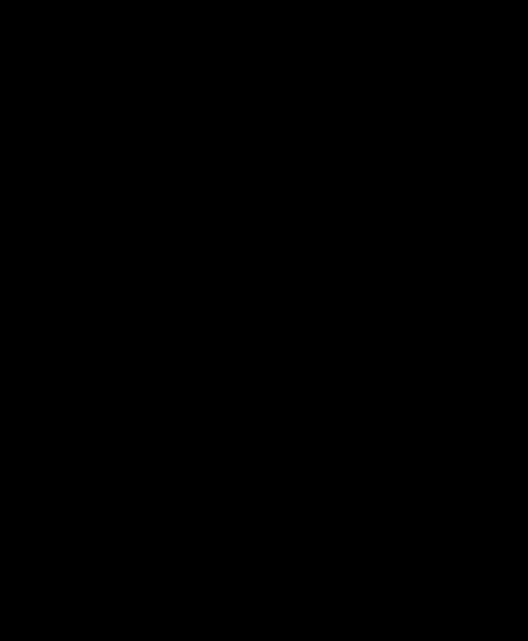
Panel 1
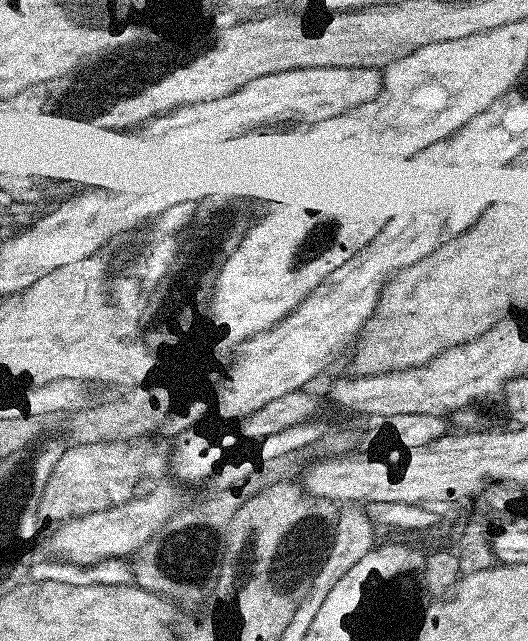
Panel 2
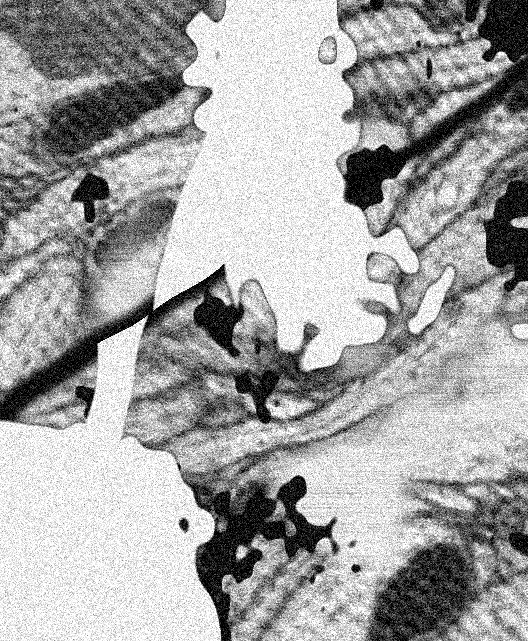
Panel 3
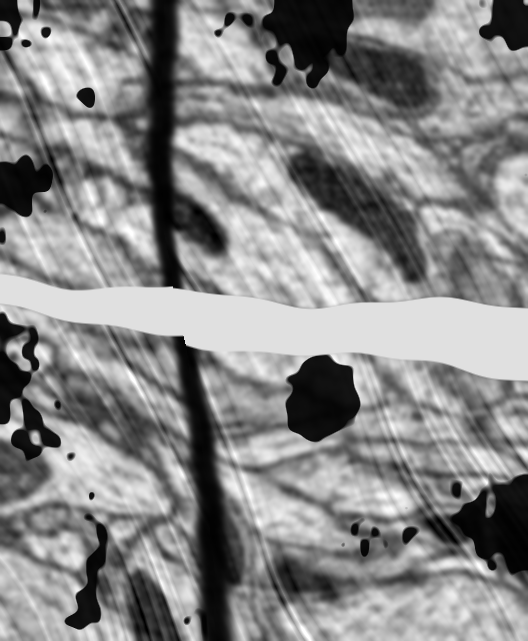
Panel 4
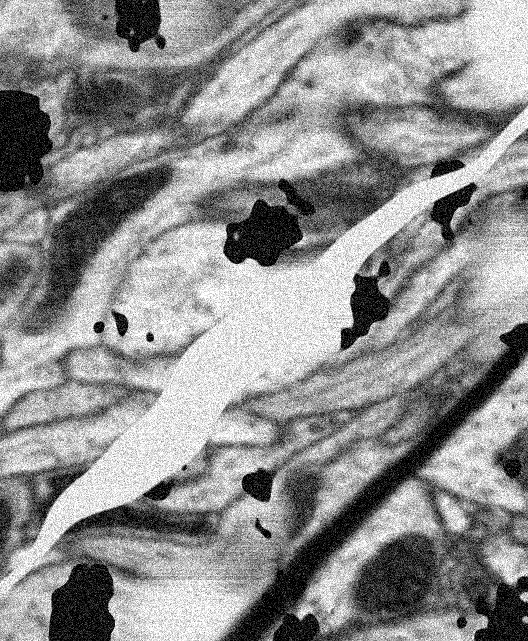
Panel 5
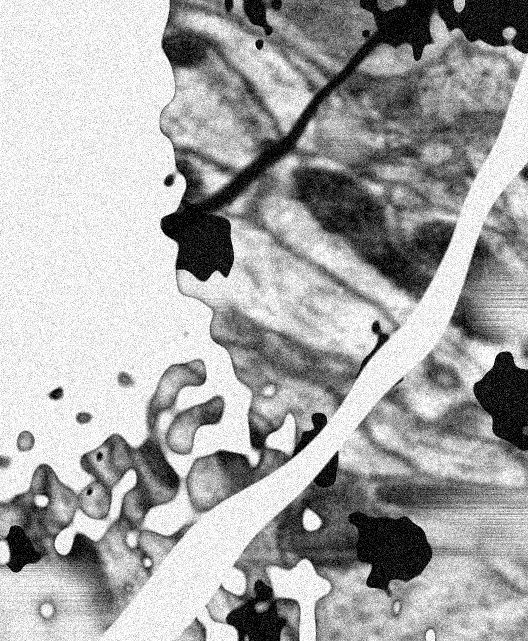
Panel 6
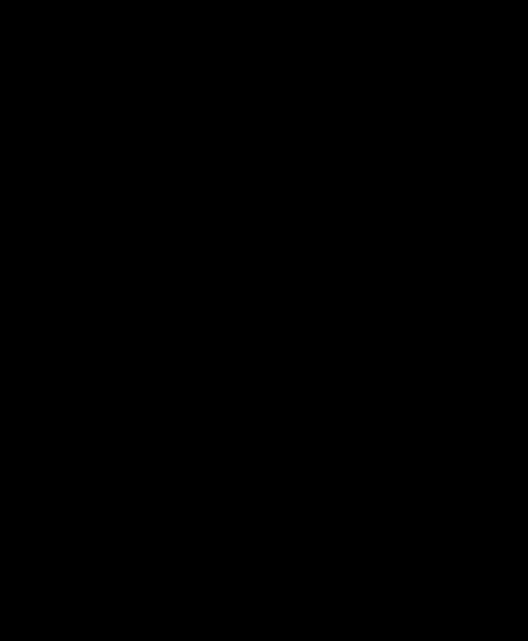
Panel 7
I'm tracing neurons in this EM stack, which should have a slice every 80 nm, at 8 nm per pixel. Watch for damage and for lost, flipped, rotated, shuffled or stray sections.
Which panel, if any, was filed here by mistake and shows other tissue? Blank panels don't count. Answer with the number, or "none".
none

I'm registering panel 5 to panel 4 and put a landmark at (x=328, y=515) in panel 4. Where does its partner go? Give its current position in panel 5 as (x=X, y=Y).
(x=222, y=505)

